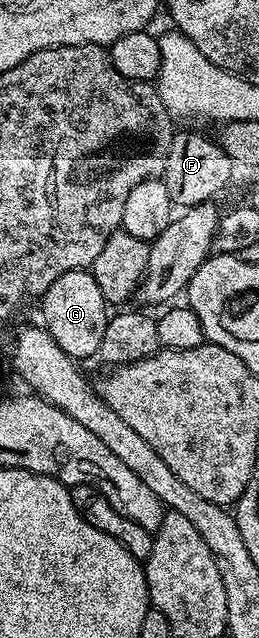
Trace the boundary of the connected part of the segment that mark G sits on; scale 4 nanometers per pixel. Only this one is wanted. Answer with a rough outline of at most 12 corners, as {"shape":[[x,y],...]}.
{"shape":[[85,269],[43,293],[41,325],[74,359],[98,354],[109,306]]}

